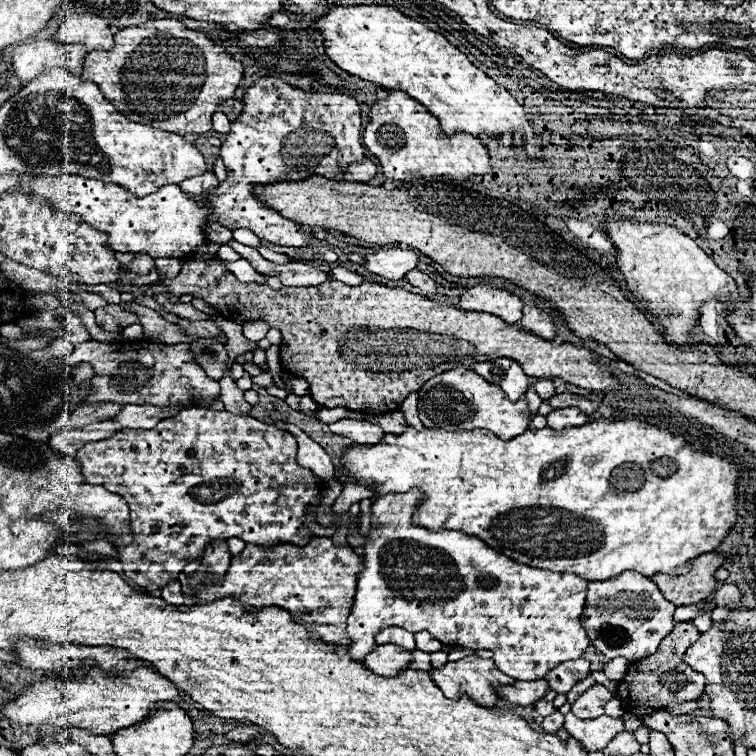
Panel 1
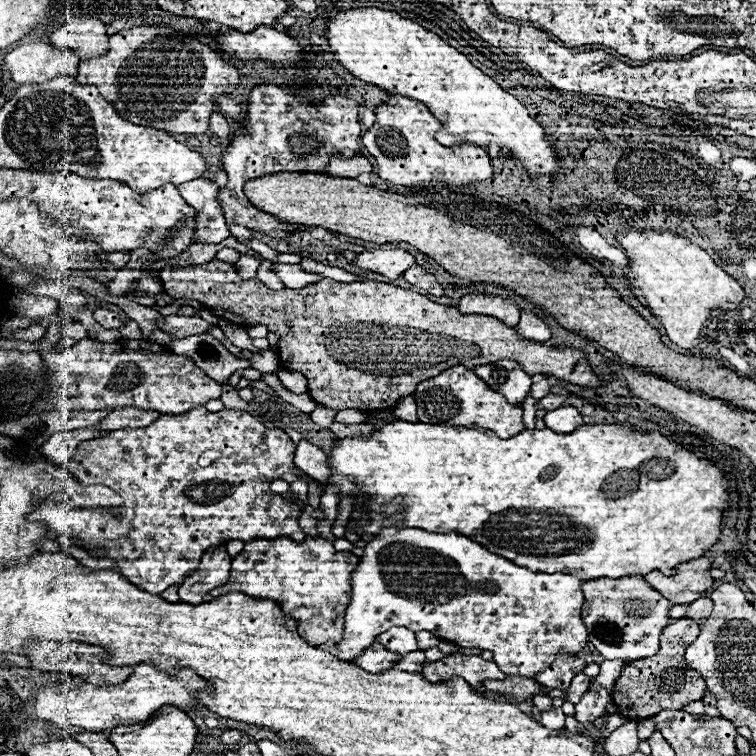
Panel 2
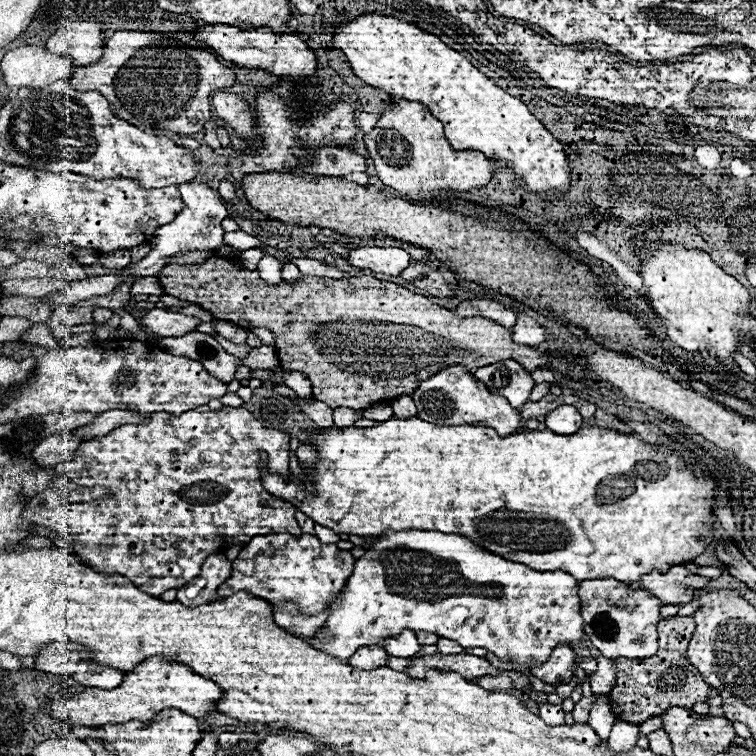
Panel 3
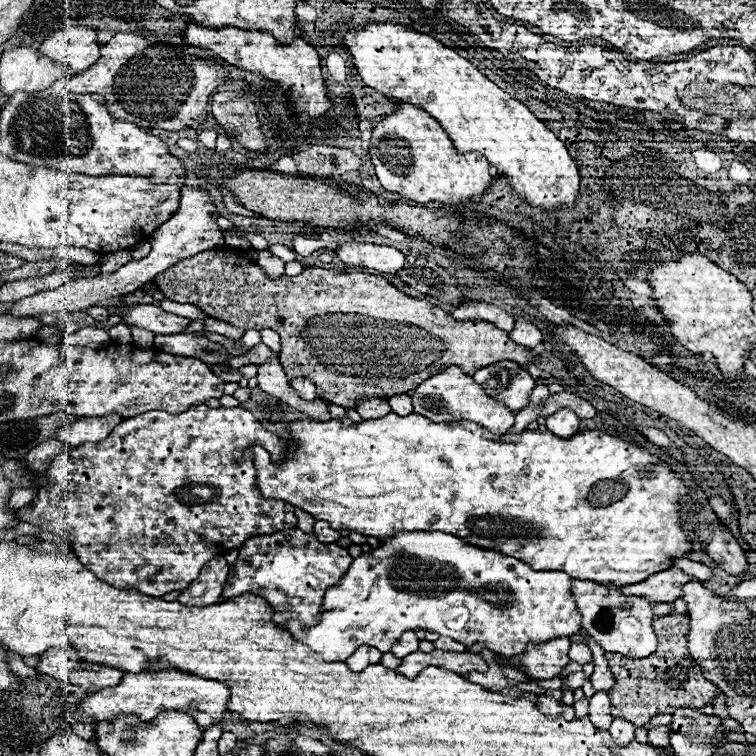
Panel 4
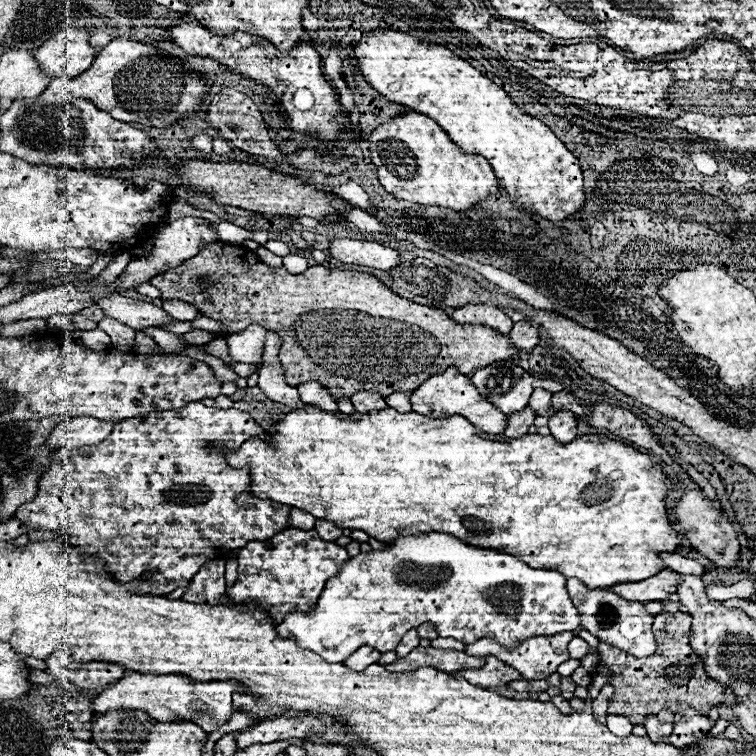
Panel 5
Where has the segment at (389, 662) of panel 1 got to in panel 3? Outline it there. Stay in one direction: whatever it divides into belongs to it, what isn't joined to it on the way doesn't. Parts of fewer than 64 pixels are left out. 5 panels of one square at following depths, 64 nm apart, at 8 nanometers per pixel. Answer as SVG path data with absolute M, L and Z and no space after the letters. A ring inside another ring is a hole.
M364 646L360 648L350 660L348 664L356 670L368 670L368 668L378 668L386 664L386 650L384 648L376 648L376 646Z

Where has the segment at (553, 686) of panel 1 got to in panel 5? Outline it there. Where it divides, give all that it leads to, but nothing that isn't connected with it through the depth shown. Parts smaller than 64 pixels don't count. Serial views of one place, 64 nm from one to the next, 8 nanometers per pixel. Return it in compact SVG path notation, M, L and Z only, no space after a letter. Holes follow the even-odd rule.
M562 632L560 636L534 636L534 640L524 640L522 644L518 644L514 650L506 650L504 646L500 646L494 638L480 638L474 644L466 644L464 652L468 656L480 656L486 658L488 654L496 656L498 660L504 660L504 664L516 668L522 676L522 680L544 680L548 678L548 672L556 672L556 668L568 660L568 642L574 638L574 632Z

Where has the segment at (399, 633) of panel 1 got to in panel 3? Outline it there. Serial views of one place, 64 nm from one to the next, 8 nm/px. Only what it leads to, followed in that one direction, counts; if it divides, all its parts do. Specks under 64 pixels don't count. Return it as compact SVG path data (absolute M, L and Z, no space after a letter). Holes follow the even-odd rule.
M412 630L400 632L400 636L394 636L392 640L386 640L386 652L396 658L410 658L420 650L420 644Z

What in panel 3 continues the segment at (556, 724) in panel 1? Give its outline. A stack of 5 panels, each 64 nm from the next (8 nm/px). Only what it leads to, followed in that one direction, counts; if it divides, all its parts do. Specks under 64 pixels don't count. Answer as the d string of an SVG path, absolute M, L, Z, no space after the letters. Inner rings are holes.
M540 704L540 716L544 716L546 724L562 724L564 722L564 710L562 704Z

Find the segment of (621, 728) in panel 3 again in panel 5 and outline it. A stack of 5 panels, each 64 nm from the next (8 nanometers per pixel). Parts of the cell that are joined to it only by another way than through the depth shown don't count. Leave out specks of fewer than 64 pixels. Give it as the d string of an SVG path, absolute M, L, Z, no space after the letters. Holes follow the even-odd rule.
M608 714L606 724L610 732L616 736L628 736L628 732L632 732L632 722L628 720L628 716L622 716L622 714Z

